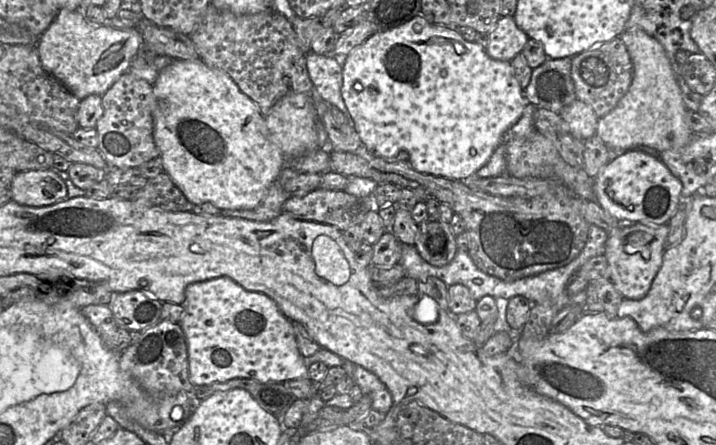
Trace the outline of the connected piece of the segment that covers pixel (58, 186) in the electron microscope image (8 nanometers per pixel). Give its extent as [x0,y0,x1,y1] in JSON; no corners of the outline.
[9,168,70,206]

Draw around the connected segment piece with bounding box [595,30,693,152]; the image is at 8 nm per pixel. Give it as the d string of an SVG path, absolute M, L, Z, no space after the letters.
M643 30L624 31L620 36L633 64L633 80L628 92L608 114L599 118L595 135L613 151L647 146L657 151L686 145L693 133L686 123L686 108L663 46Z

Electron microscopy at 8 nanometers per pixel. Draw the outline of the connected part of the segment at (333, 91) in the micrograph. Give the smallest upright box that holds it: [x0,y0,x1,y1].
[307,50,354,124]

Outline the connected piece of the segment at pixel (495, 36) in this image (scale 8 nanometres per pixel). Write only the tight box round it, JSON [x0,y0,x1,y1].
[486,16,529,62]

